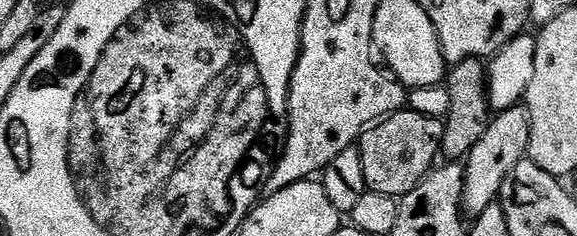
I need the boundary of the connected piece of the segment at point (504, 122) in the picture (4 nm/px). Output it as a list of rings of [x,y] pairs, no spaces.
[[[515,106],[497,113],[484,130],[484,138],[472,146],[464,160],[464,190],[462,191],[462,211],[473,218],[484,214],[501,197],[504,178],[521,160],[527,159],[530,150],[530,119],[525,107]]]

